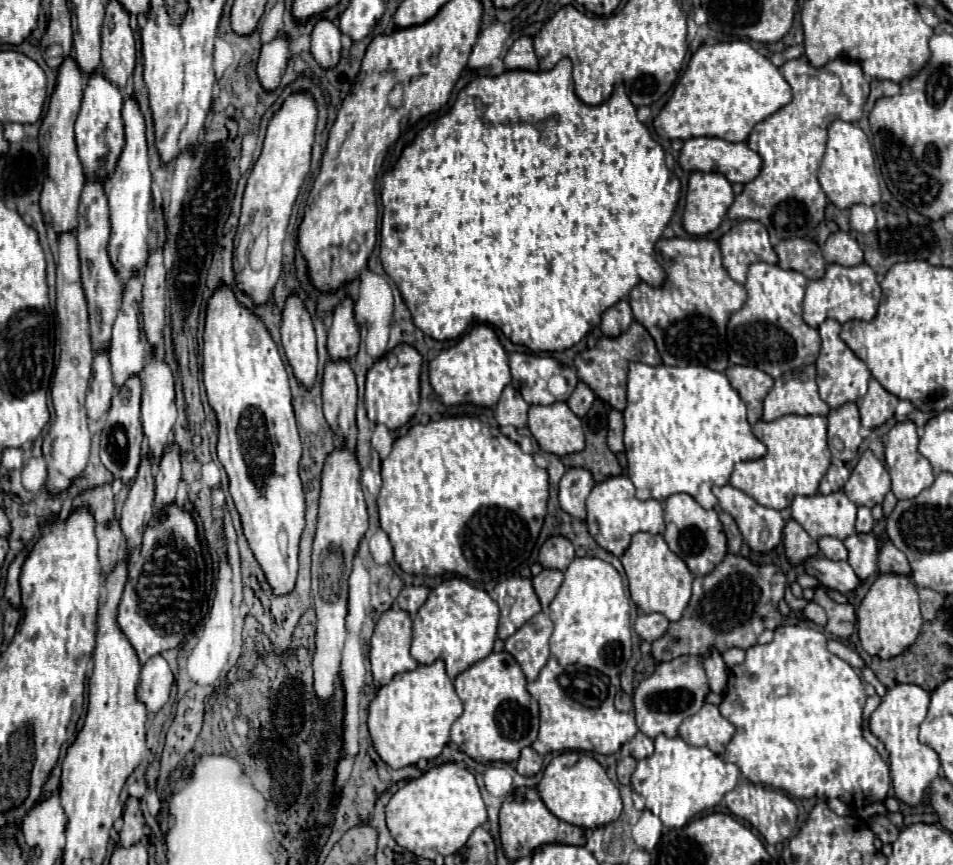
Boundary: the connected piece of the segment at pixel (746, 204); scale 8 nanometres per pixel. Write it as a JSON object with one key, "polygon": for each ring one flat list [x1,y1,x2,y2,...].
{"polygon":[[805,57,791,59,781,67,783,77,793,89,793,99,777,113,759,121,747,143,763,159,761,173,749,181,735,203,729,207,729,219,761,221,775,239,807,237,823,221,827,197,817,181,817,171,825,153,827,129,833,121,859,121,869,95,869,79,857,61,837,57,825,67,813,67]]}

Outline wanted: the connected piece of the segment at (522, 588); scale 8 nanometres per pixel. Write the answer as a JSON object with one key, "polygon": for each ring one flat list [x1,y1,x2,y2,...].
{"polygon":[[511,577,505,583,501,583,497,589,497,601,503,603,503,599,515,597,515,603,509,609,501,609,499,619,499,639,507,639,513,635,525,621,529,621,535,613,541,611,539,597,533,589,533,581,527,577]]}

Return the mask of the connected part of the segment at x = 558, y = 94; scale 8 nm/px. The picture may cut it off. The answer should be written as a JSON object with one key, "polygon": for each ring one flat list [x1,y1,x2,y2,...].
{"polygon":[[561,59,549,71,525,71,511,69,501,75,479,75,469,81,457,95,453,107,423,127,417,137,403,149,395,167,381,179,381,263,385,273,397,283,413,323,429,337,437,341,457,339,469,327,477,323,489,323,499,327,513,343,525,345,531,351,563,351,579,343,593,327,601,323,605,309,629,295,639,283,647,281,653,287,663,283,663,269,655,261,653,245,661,239,665,225,669,223,679,199,679,179,673,181,671,171,665,165,663,147,653,141,649,129,637,119,637,109,627,97,623,85,601,105,585,105,573,91,571,59]]}

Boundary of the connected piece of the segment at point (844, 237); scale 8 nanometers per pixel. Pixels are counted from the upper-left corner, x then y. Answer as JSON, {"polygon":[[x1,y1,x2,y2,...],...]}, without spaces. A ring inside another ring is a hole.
{"polygon":[[835,231,829,235,825,247,823,247,823,257,827,263,839,263,845,267,853,267,863,263,863,251,855,237,845,231]]}

